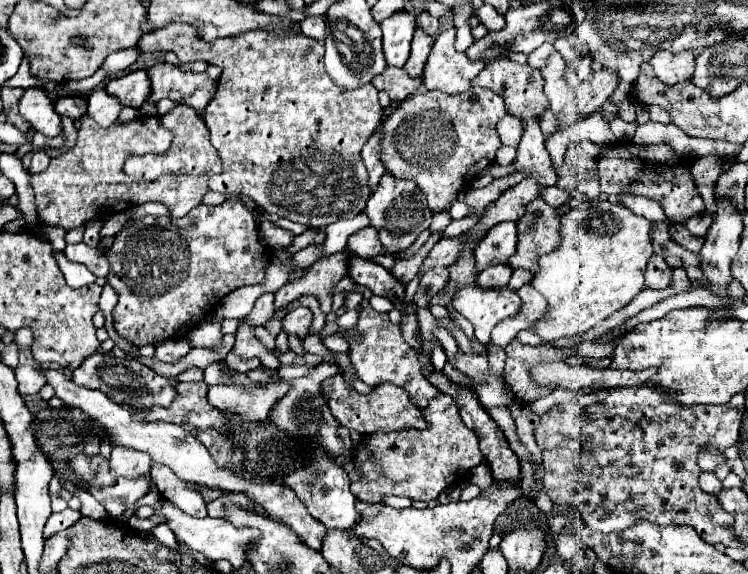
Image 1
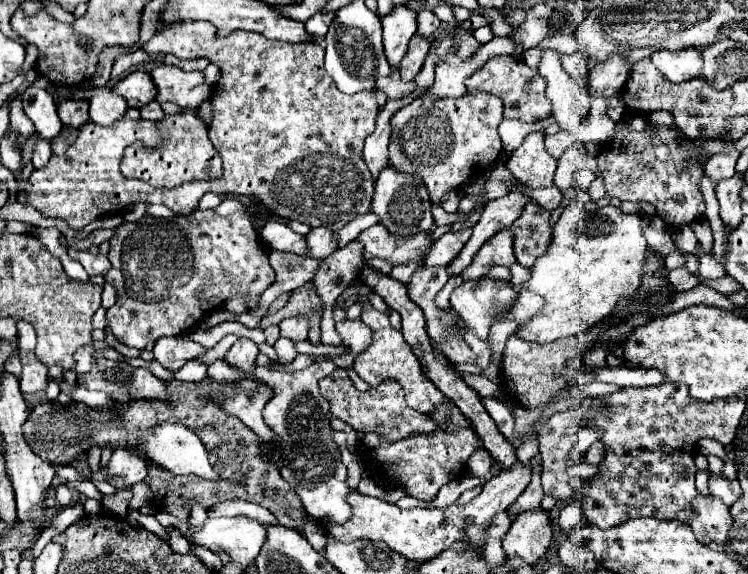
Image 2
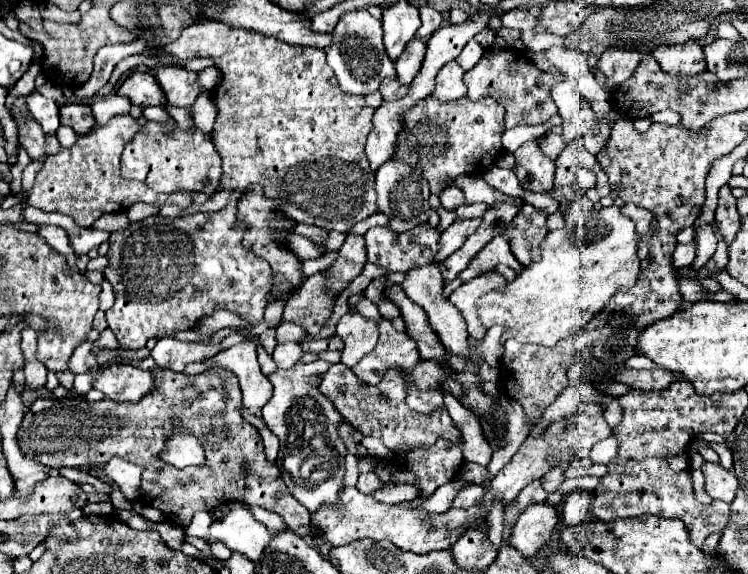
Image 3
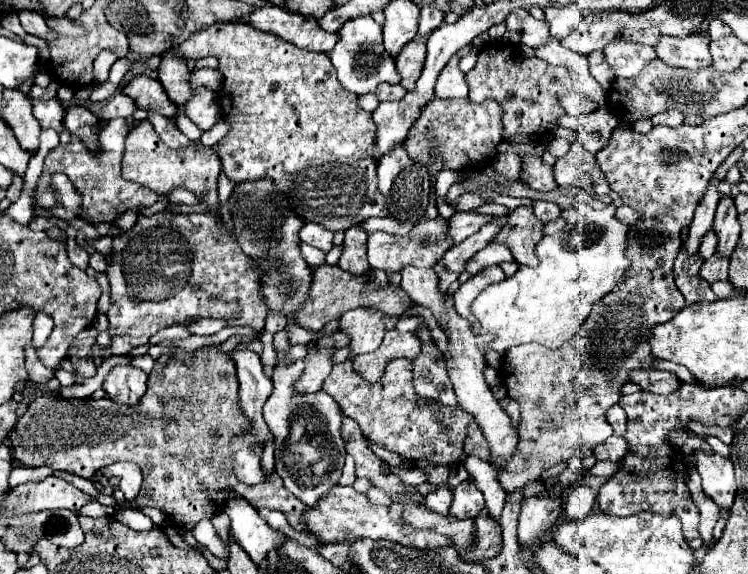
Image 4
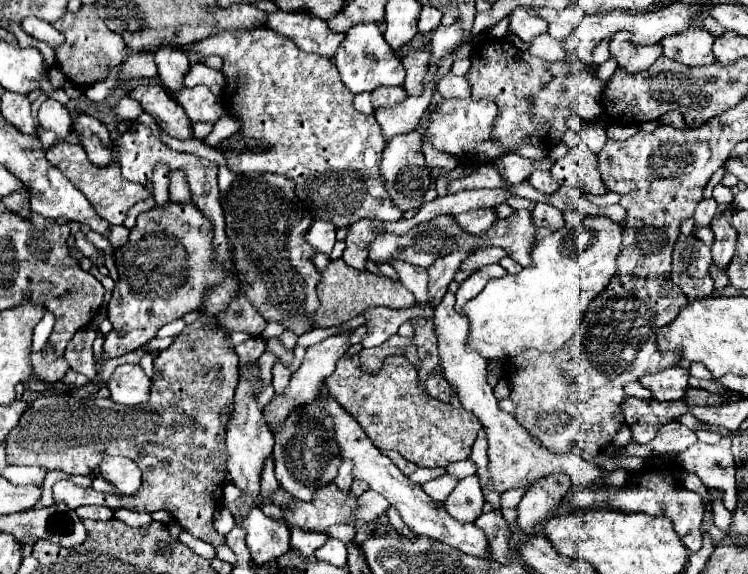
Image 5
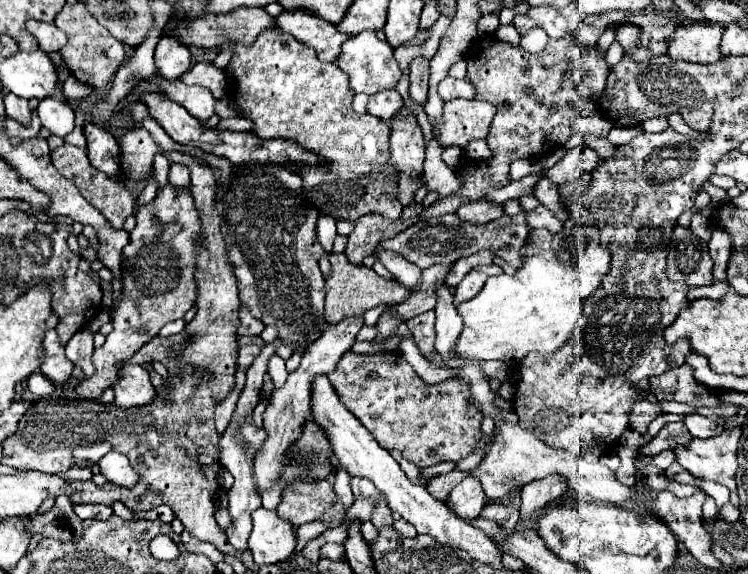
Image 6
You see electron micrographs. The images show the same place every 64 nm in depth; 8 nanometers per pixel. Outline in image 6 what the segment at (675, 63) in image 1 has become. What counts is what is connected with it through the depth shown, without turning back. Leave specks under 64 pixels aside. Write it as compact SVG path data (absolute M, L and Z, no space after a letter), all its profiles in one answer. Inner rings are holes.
M684 22L668 40L668 56L674 60L710 64L720 60L722 24L712 22Z

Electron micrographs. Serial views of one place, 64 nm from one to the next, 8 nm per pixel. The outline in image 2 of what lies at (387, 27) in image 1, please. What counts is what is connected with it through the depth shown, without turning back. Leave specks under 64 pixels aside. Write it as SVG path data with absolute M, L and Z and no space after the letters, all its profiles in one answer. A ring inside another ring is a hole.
M406 6L394 8L386 18L382 18L382 26L386 58L392 68L398 68L408 52L408 42L416 32L416 12Z

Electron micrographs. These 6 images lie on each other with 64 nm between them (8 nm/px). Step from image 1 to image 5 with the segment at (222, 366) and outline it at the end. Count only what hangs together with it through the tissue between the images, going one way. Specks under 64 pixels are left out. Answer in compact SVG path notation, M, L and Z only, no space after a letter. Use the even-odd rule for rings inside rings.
M276 362L274 368L272 368L272 386L274 386L276 396L284 394L290 378L292 378L292 372L290 372L282 362ZM318 396L310 404L304 404L288 414L280 426L274 428L274 462L276 462L276 480L284 490L288 490L294 498L310 502L318 488L324 488L334 482L338 476L338 468L344 462L340 458L338 442L334 438L334 422L332 416L324 408L326 396Z

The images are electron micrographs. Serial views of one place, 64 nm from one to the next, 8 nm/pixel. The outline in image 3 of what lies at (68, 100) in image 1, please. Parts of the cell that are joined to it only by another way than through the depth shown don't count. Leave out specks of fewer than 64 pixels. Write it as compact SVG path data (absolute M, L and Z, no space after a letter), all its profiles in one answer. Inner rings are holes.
M64 104L60 108L60 120L64 126L70 126L72 130L76 130L76 134L84 134L92 130L92 126L96 124L92 120L90 106L86 104Z

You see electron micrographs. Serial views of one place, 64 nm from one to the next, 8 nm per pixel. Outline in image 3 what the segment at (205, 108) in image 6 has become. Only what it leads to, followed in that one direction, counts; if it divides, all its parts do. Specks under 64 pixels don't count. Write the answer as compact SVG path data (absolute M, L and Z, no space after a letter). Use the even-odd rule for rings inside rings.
M202 92L202 96L196 100L192 110L192 120L196 120L196 126L200 126L204 134L210 134L216 118L216 104L210 92Z

